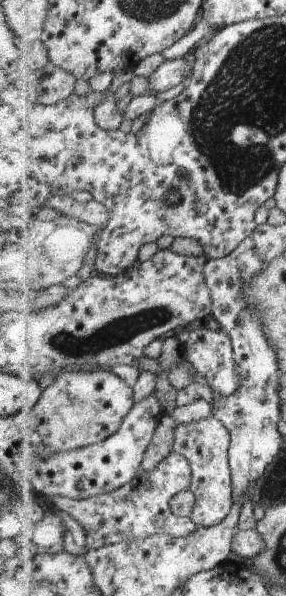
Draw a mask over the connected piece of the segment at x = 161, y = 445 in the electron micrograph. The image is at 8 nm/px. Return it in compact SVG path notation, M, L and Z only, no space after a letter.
M173 415L162 416L151 446L147 449L141 463L140 472L151 472L173 452L174 432L178 426L179 422L173 418Z

